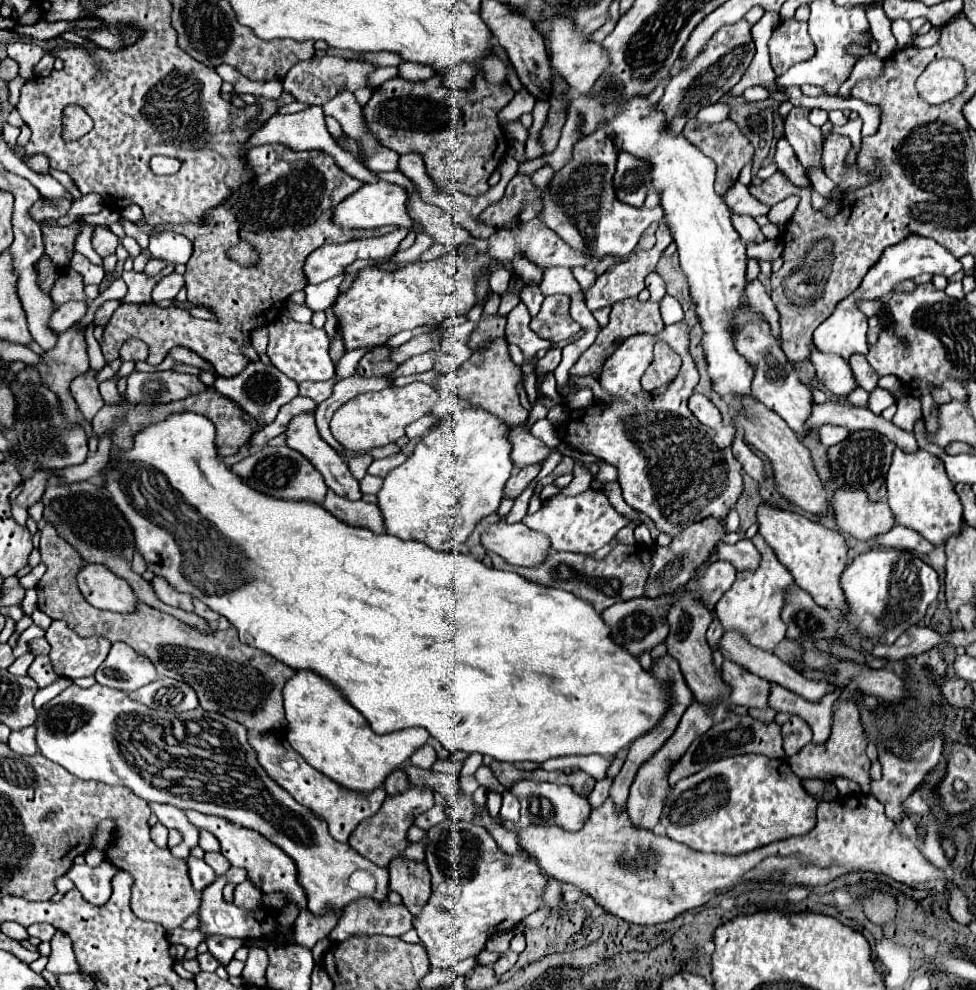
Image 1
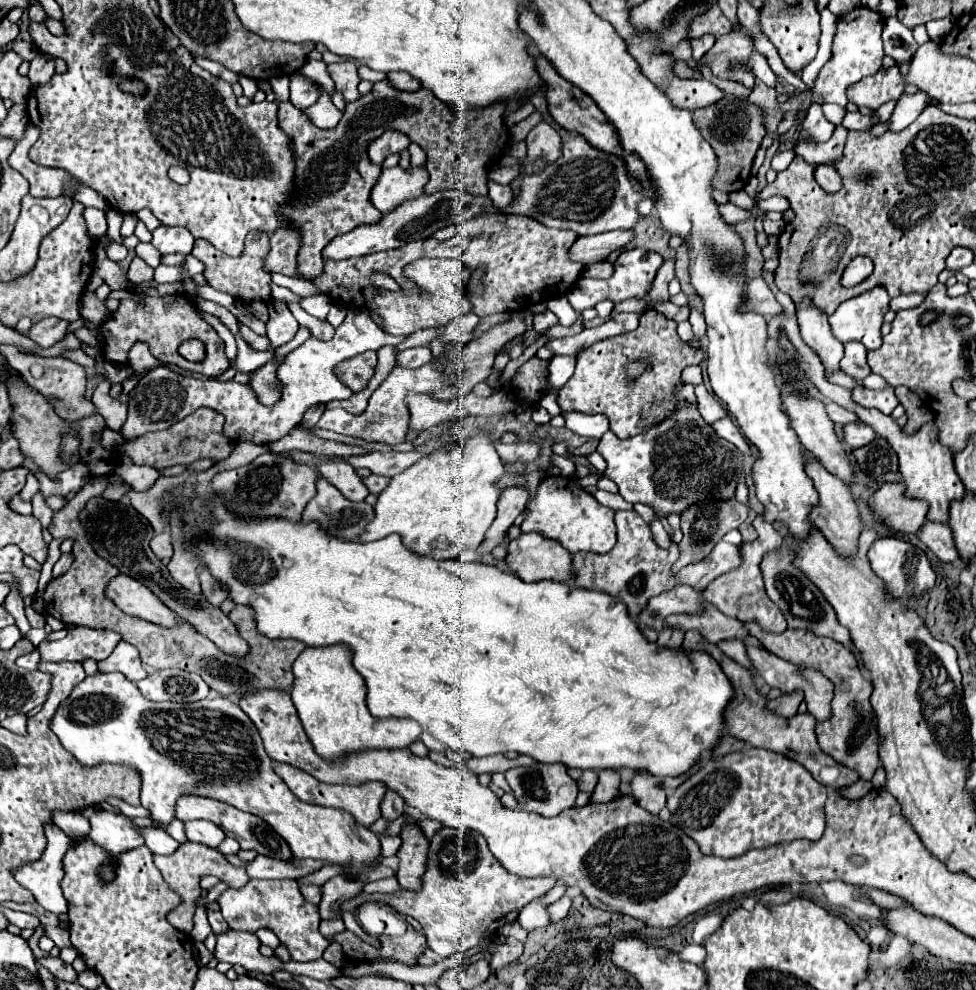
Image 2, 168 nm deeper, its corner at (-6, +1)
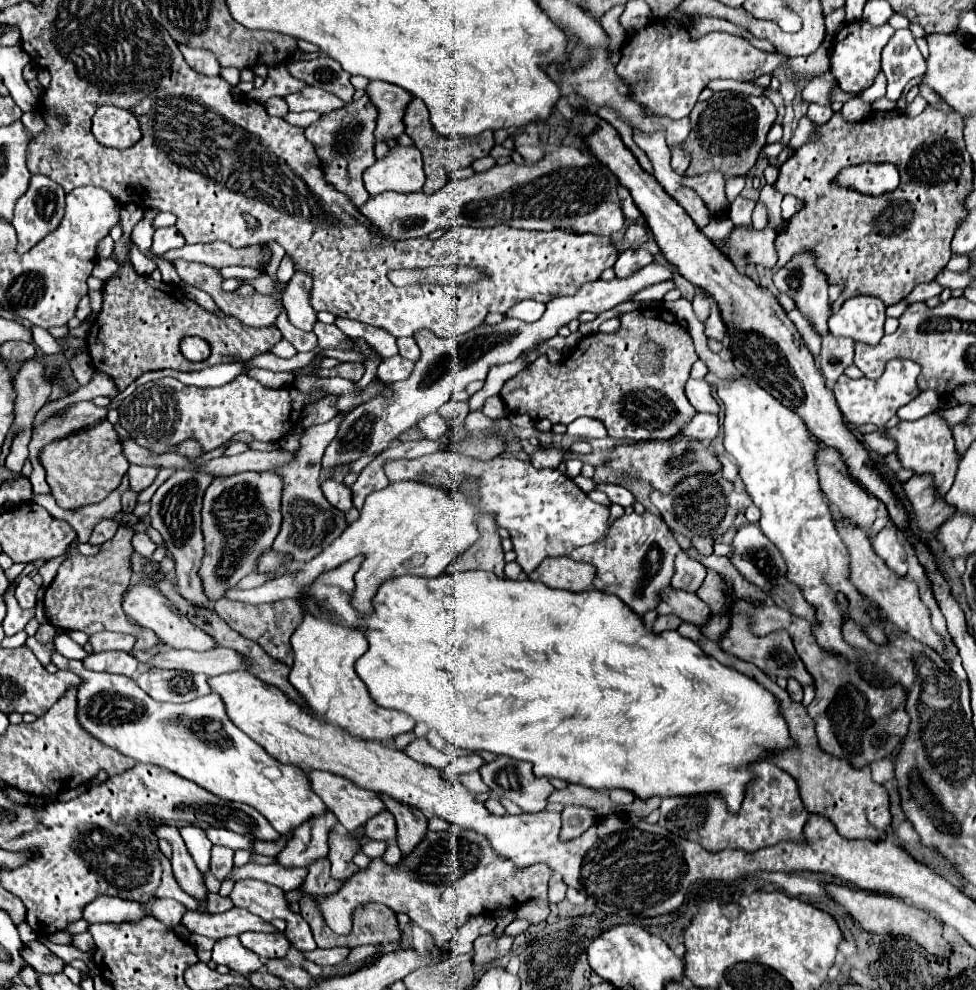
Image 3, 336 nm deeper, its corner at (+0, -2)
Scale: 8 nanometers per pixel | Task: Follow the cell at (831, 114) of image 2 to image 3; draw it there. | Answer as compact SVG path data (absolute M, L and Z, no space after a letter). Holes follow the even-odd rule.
M856 97L856 99L848 101L848 103L844 103L844 107L842 107L840 113L842 113L844 118L849 122L859 122L870 113L870 105L862 103L862 101Z

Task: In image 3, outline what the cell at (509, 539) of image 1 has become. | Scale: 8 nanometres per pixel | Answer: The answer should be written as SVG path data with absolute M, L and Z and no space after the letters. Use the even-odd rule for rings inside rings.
M546 557L532 573L528 573L528 579L544 583L546 587L586 591L592 587L594 567L572 561L570 557Z

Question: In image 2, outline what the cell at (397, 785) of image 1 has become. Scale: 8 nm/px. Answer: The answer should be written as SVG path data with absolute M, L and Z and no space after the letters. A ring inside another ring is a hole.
M388 790L386 796L384 796L384 800L382 800L382 818L386 818L388 822L392 822L398 816L402 816L402 812L404 812L404 800L396 792Z

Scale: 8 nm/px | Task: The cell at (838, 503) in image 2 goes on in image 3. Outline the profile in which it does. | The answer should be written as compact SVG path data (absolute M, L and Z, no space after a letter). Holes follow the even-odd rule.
M836 517L836 531L842 537L842 541L846 543L846 549L850 553L850 583L864 595L868 597L874 605L878 605L882 609L882 613L886 615L888 621L892 621L896 627L900 627L904 633L912 635L914 639L922 641L924 645L930 645L934 649L942 649L944 645L944 637L938 635L932 629L930 623L930 611L928 607L920 601L918 597L918 587L906 579L906 577L894 577L894 573L890 573L890 569L880 561L880 557L872 551L870 547L870 537L864 533L864 529L860 529L858 525L850 523L846 517Z

